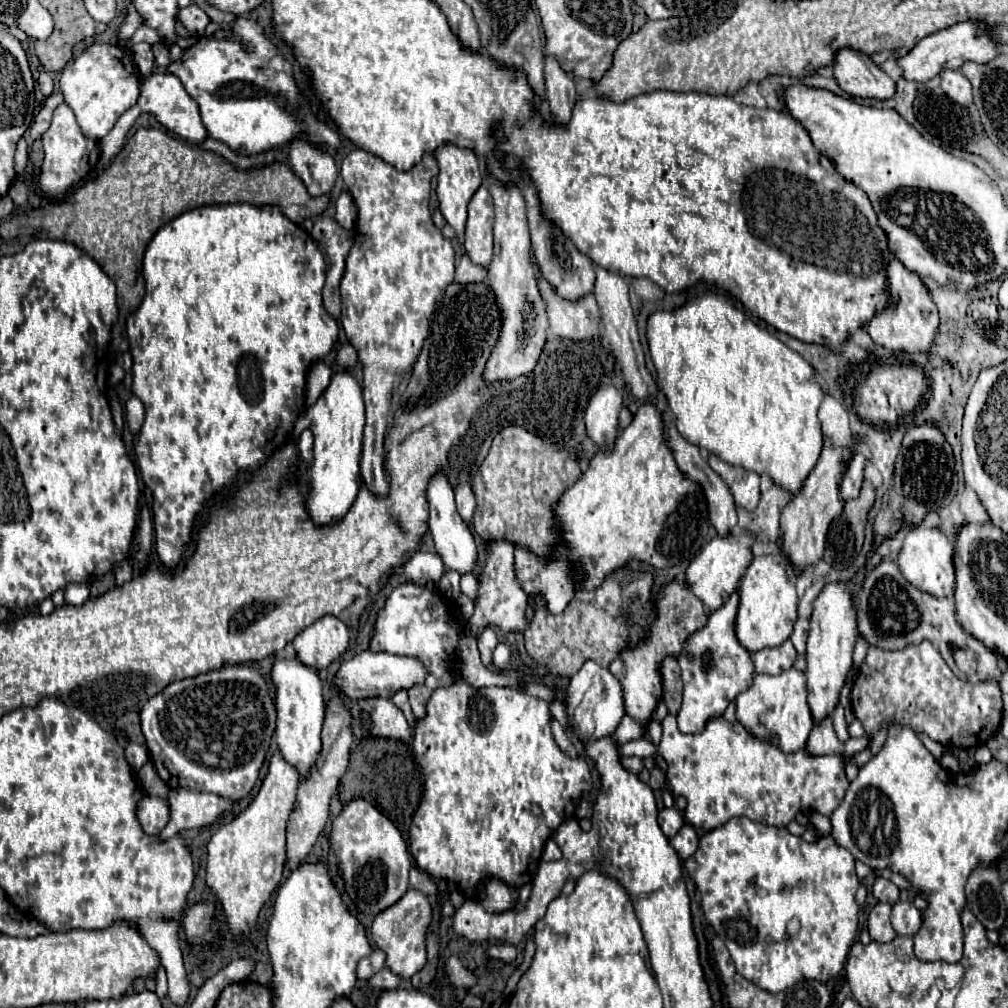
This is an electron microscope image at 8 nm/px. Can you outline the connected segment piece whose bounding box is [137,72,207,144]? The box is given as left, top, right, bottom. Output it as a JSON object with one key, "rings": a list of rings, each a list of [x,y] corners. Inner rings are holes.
{"rings":[[[153,72],[151,76],[141,80],[137,106],[141,108],[141,112],[153,114],[165,128],[169,128],[171,132],[175,132],[179,138],[183,138],[187,142],[199,144],[199,142],[203,142],[207,138],[207,130],[205,130],[205,126],[201,122],[199,108],[195,106],[195,100],[185,92],[179,78],[175,78],[169,72]]]}

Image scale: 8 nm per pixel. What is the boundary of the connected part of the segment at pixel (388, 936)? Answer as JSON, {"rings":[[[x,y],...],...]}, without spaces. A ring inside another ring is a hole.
{"rings":[[[409,888],[401,900],[375,916],[371,926],[373,942],[387,954],[387,966],[395,970],[395,974],[399,974],[401,978],[411,978],[425,966],[425,938],[431,926],[431,918],[433,910],[427,896],[415,888]]]}

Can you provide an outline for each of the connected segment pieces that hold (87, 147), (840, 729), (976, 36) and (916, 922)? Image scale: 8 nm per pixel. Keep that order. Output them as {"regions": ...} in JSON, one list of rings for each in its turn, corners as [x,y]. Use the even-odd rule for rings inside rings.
{"regions":[[[[61,104],[55,108],[53,112],[53,122],[49,126],[49,130],[41,136],[43,142],[43,164],[41,164],[41,176],[39,176],[39,188],[45,196],[49,196],[51,200],[63,200],[69,192],[69,188],[77,182],[81,182],[83,178],[87,178],[99,160],[99,144],[91,142],[89,138],[83,138],[75,114],[67,104]]],[[[837,706],[837,708],[835,708],[833,728],[835,728],[835,734],[837,734],[839,742],[847,742],[849,734],[847,734],[847,722],[845,722],[845,718],[843,718],[843,706]]],[[[959,22],[947,30],[935,32],[927,38],[923,38],[909,54],[897,60],[899,68],[903,70],[905,80],[915,80],[915,82],[927,82],[933,76],[937,76],[941,70],[959,70],[963,62],[971,60],[977,64],[989,62],[991,58],[997,56],[997,42],[987,34],[985,26],[979,22]]],[[[899,900],[893,904],[891,924],[897,936],[915,936],[921,926],[921,912],[909,900]]]]}

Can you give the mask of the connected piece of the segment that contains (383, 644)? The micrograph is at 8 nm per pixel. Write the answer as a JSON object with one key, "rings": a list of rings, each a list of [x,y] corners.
{"rings":[[[405,582],[397,586],[385,600],[383,608],[379,610],[371,640],[369,640],[369,650],[399,654],[399,656],[413,656],[421,660],[421,664],[427,668],[425,682],[415,684],[407,690],[415,720],[425,718],[425,704],[433,694],[433,690],[453,684],[451,670],[459,658],[461,632],[463,632],[463,626],[457,624],[457,620],[449,614],[449,608],[445,606],[443,596],[431,590],[421,590],[421,586],[413,582]]]}

